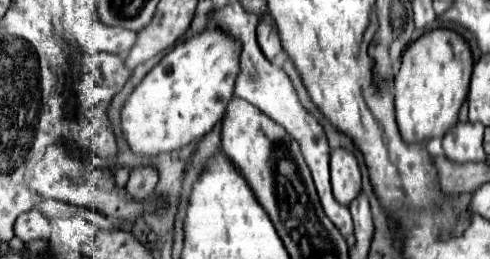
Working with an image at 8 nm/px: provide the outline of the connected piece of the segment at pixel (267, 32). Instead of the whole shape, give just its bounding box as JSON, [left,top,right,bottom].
[256,23,282,61]

